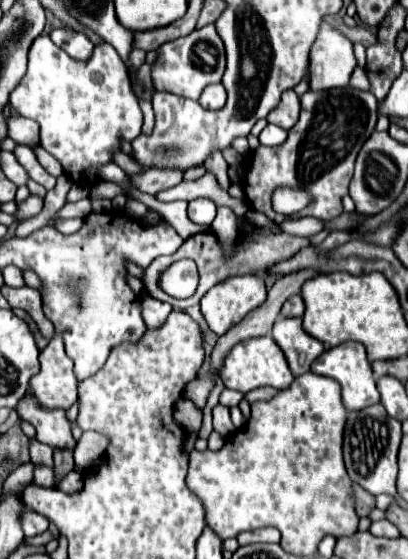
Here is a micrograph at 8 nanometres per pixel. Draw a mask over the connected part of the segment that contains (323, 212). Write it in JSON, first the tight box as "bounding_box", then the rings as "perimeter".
{"bounding_box":[243,87,377,223],"perimeter":[[[337,87],[333,91],[307,91],[301,95],[301,117],[289,129],[289,137],[279,147],[259,147],[249,167],[245,169],[243,189],[249,205],[255,211],[265,213],[271,221],[279,223],[287,217],[273,211],[271,197],[279,185],[295,185],[305,189],[313,201],[291,217],[317,217],[333,219],[343,213],[341,199],[347,195],[347,187],[353,175],[353,163],[363,147],[365,139],[375,131],[377,123],[377,99],[369,91],[353,87]]]}

